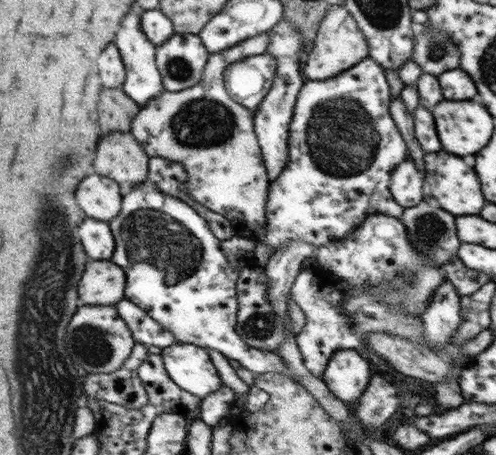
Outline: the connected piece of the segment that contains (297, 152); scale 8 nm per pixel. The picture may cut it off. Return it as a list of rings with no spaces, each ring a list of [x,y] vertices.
[[[366,57],[352,68],[328,80],[309,80],[298,93],[288,137],[288,160],[276,180],[269,184],[266,230],[262,244],[281,250],[289,240],[305,240],[317,248],[333,239],[353,234],[367,215],[382,213],[400,219],[403,206],[393,199],[389,184],[392,171],[408,156],[405,140],[390,114],[390,86],[382,68]]]

